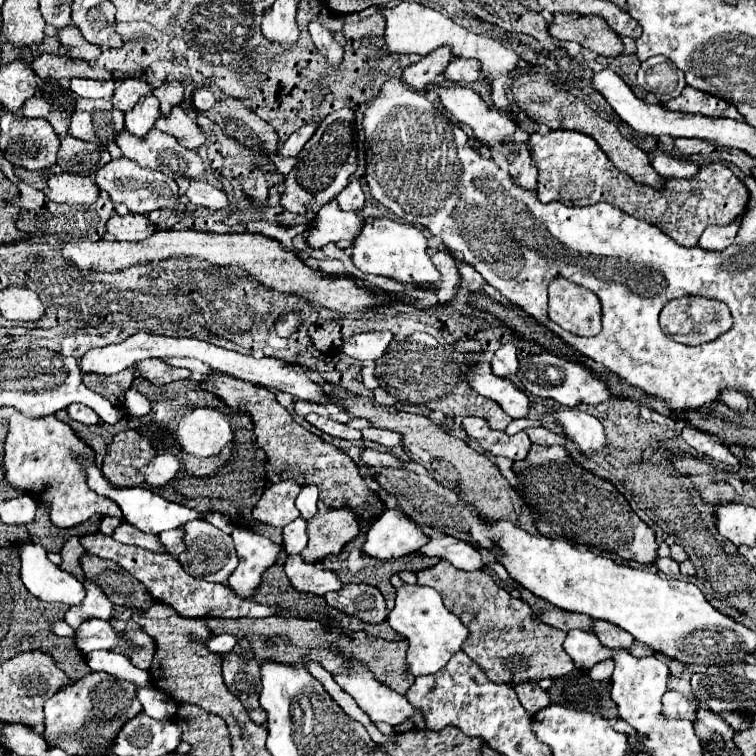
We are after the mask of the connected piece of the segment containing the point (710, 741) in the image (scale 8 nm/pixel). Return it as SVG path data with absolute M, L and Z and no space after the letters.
M696 709L696 721L694 721L694 731L696 737L702 741L706 741L706 745L710 745L708 749L716 749L714 739L732 739L734 729L714 711L710 709Z

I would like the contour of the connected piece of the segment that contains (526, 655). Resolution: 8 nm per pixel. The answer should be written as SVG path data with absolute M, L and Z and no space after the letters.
M442 559L434 567L418 571L418 585L436 589L444 605L470 629L470 637L462 650L480 667L484 667L490 681L512 685L520 681L536 683L546 677L564 677L574 669L572 659L562 647L566 631L554 629L536 619L530 605L498 587L490 573L464 573L452 567L450 561Z

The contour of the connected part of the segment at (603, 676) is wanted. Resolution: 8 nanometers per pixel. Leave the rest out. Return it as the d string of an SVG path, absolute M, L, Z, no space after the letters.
M605 660L597 663L588 670L588 676L597 681L607 680L611 677L615 664L613 660Z

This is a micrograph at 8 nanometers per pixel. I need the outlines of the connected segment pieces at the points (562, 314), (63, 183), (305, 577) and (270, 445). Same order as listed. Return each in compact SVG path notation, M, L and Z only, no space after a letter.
M554 279L548 291L548 317L552 321L574 335L592 337L600 333L600 301L592 291L566 279Z
M60 173L48 179L48 197L56 203L66 203L72 207L76 205L88 207L98 199L98 195L100 189L90 177Z
M290 555L286 559L284 571L292 585L304 593L326 595L328 591L338 591L342 587L342 581L336 573L330 569L320 569L314 563L306 563L300 555Z
M210 377L204 381L204 387L208 387L208 391L224 399L228 407L242 409L252 415L256 441L268 455L266 469L268 469L268 479L272 483L284 481L284 479L296 479L298 485L314 483L318 485L320 499L326 505L332 505L332 507L348 505L350 509L354 509L356 515L362 515L364 511L372 511L372 507L376 507L376 515L384 513L386 507L376 499L374 493L370 493L366 481L362 481L362 477L356 471L356 463L346 453L336 449L332 443L322 441L318 435L298 425L294 417L286 411L286 407L282 407L276 401L276 395L272 389L262 387L262 385L252 385L236 377Z

